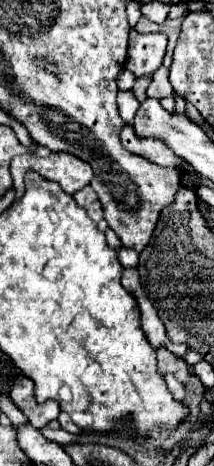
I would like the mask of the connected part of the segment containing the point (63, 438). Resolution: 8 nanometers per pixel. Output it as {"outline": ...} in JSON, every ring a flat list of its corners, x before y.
{"outline":[[46,426,46,428,42,428,40,432,42,432,42,434,44,434,48,440,53,440,60,445,75,443,78,442,78,440,81,438,80,435,73,435,67,431,64,431,63,429,50,430,48,426]]}

